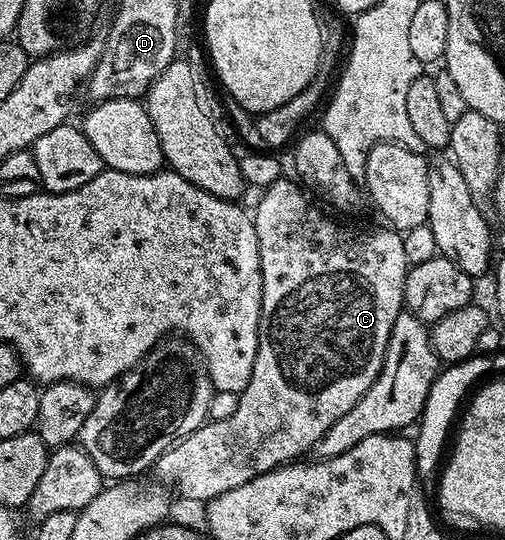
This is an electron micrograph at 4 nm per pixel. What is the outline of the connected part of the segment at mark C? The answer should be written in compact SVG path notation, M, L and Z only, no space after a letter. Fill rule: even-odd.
M281 178L273 182L271 186L263 189L260 201L256 204L254 219L256 233L258 234L258 254L260 255L260 269L262 270L262 310L260 311L260 329L258 330L258 354L254 358L254 370L250 374L250 382L239 393L240 401L238 410L230 414L225 420L214 420L200 425L198 430L179 440L171 448L159 456L154 465L159 479L165 485L176 484L176 488L188 500L201 500L207 502L213 500L218 494L224 494L226 490L234 490L234 486L242 486L242 482L250 482L250 478L258 478L258 474L269 472L279 468L282 464L296 462L301 459L303 452L311 453L316 443L370 390L374 378L382 370L382 362L386 354L386 346L390 338L390 330L398 318L398 314L404 308L404 283L408 277L408 255L404 249L404 236L399 231L388 226L382 228L347 228L328 216L323 216L314 205L308 201L309 193L295 179Z

